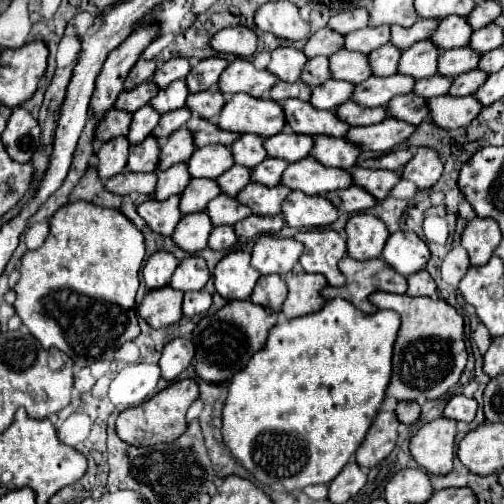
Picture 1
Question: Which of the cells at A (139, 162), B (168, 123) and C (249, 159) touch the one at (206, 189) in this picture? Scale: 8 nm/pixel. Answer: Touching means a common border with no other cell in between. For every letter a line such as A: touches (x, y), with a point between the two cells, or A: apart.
A: apart
B: apart
C: apart

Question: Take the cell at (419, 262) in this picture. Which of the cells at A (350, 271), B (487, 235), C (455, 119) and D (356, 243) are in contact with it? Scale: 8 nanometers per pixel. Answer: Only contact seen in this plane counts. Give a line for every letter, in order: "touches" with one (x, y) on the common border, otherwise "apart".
A: touches (393, 267)
B: apart
C: apart
D: touches (384, 245)

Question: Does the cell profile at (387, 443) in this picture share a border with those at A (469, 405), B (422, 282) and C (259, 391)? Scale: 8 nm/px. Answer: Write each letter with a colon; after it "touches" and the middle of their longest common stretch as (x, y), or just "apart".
A: apart
B: apart
C: touches (367, 432)

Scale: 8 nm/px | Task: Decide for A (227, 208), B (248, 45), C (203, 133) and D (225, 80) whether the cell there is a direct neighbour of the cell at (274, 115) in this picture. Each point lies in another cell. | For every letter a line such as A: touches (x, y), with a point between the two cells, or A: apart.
A: apart
B: apart
C: touches (224, 130)
D: touches (247, 94)

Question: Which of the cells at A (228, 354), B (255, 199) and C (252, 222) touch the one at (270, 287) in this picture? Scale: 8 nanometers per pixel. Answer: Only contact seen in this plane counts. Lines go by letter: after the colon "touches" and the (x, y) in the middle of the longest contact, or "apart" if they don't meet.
A: touches (263, 306)
B: apart
C: apart

